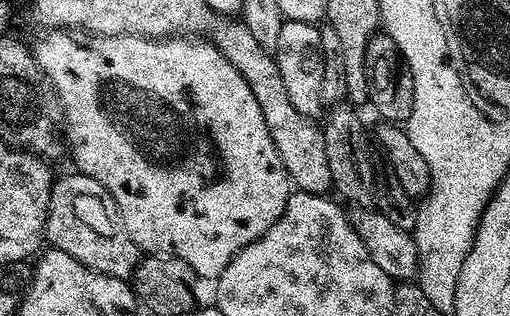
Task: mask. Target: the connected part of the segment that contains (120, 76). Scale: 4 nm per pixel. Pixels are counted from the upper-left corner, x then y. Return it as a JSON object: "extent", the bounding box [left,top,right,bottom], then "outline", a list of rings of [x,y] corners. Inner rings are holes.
{"extent":[32,29,291,281],"outline":[[[49,29],[32,48],[37,63],[41,66],[48,86],[54,92],[61,105],[63,116],[63,135],[67,140],[67,151],[77,162],[76,170],[87,177],[95,177],[99,185],[111,193],[117,211],[121,215],[121,226],[135,241],[142,252],[162,257],[176,257],[183,260],[192,269],[198,280],[215,281],[227,269],[227,265],[251,241],[263,237],[285,208],[285,202],[291,194],[289,174],[283,165],[283,157],[279,157],[279,149],[271,141],[267,133],[267,121],[263,121],[263,109],[259,109],[259,101],[255,101],[255,93],[251,93],[251,85],[243,81],[243,73],[219,53],[219,49],[200,37],[146,37],[143,35],[90,35],[74,33],[69,29]]]}

